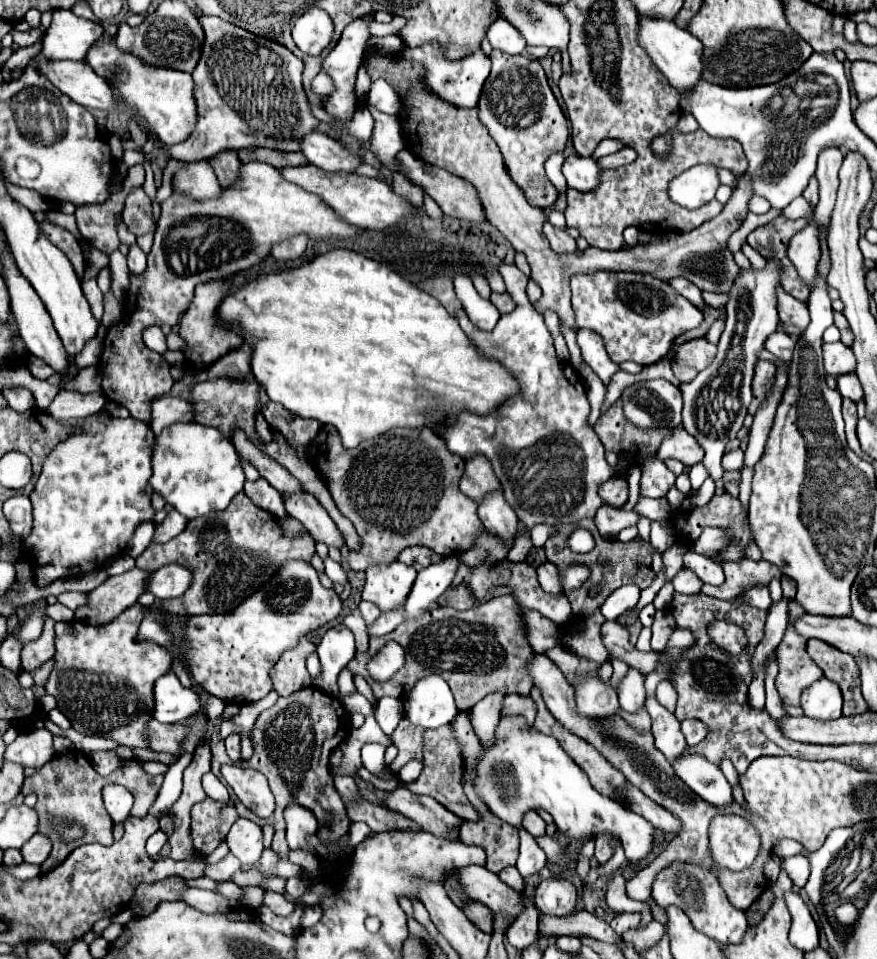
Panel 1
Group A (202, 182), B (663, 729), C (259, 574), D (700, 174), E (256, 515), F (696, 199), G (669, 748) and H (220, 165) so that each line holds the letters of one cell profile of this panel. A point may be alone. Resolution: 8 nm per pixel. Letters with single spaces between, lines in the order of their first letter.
A
B G
C E
D F
H

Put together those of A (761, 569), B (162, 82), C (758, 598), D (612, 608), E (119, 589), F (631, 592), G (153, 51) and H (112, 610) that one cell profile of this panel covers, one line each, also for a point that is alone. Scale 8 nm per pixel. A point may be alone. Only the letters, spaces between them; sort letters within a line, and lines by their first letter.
A
B
C
D F
E H
G

